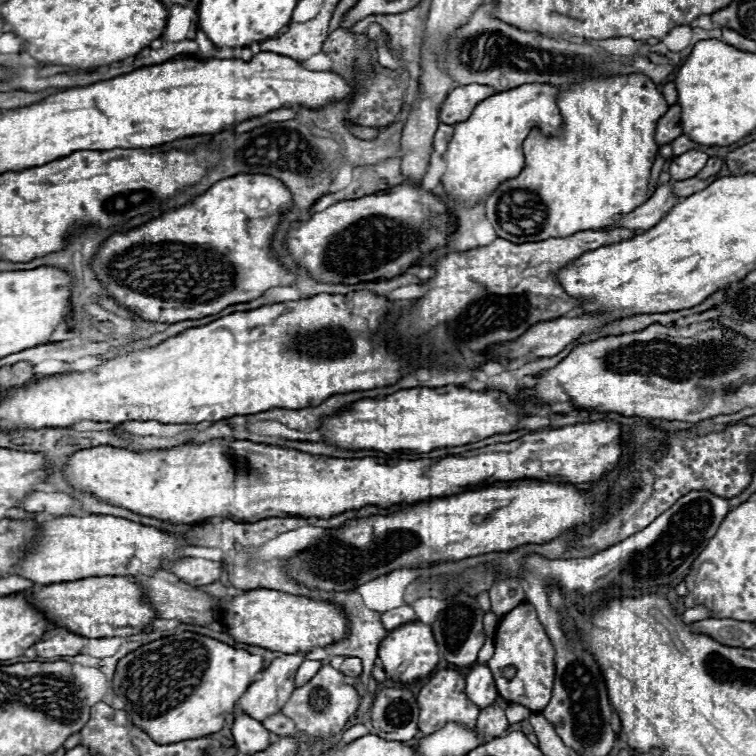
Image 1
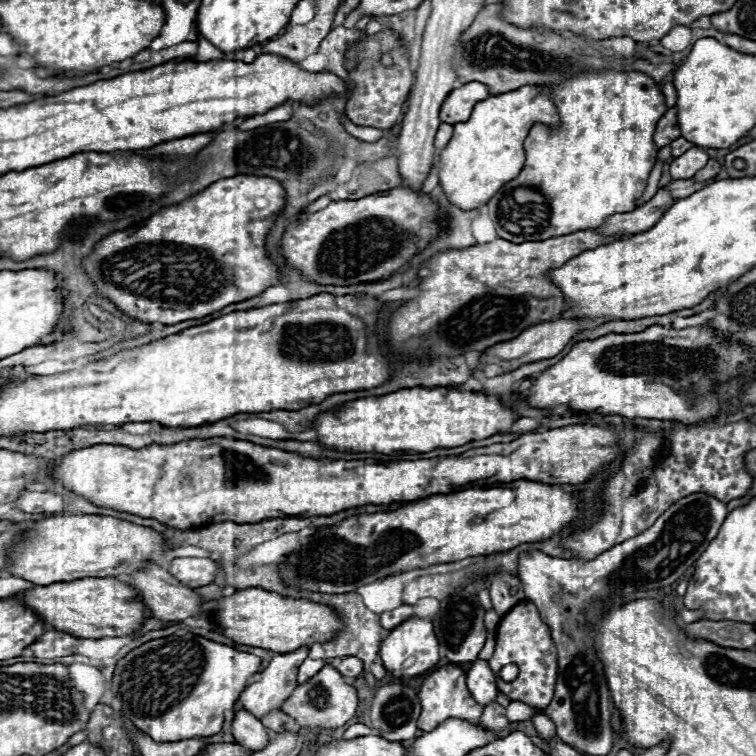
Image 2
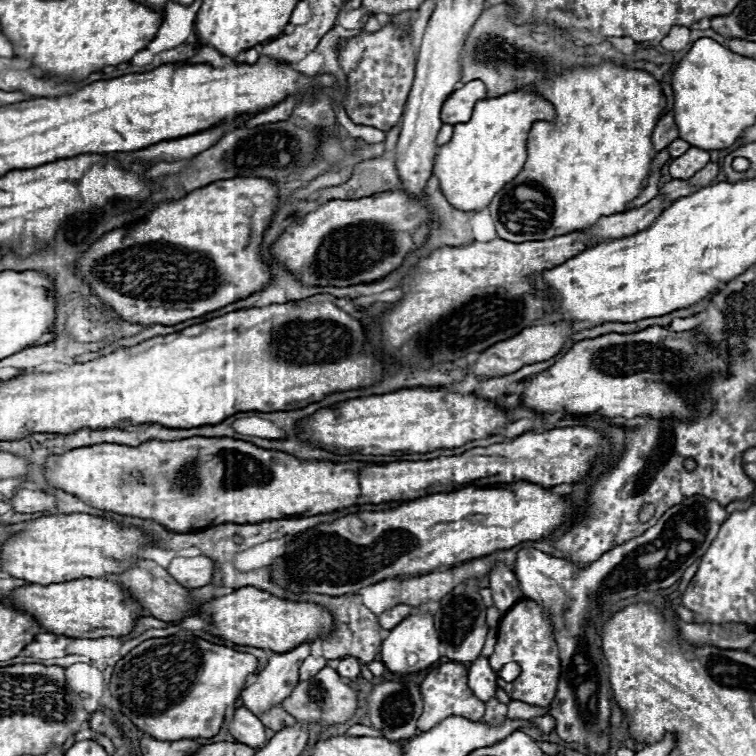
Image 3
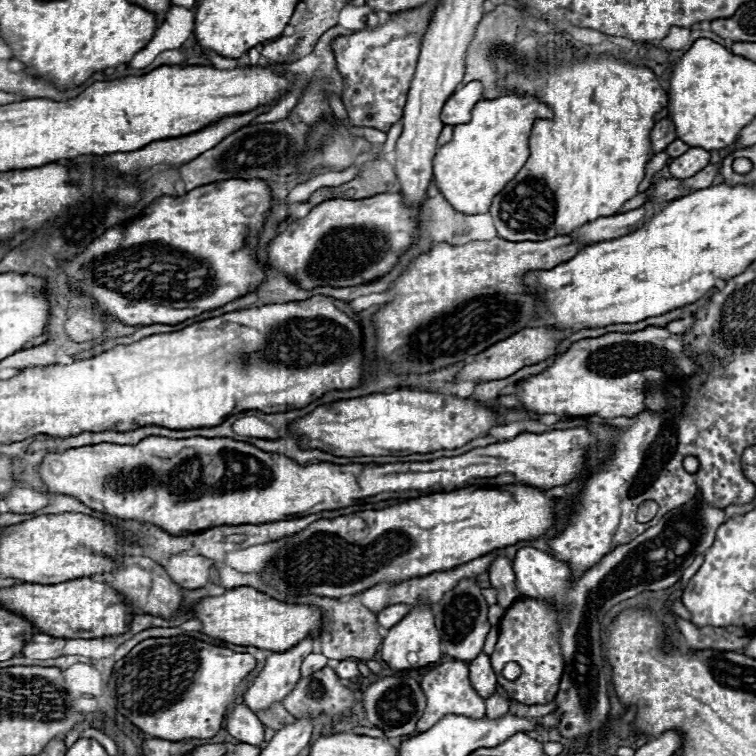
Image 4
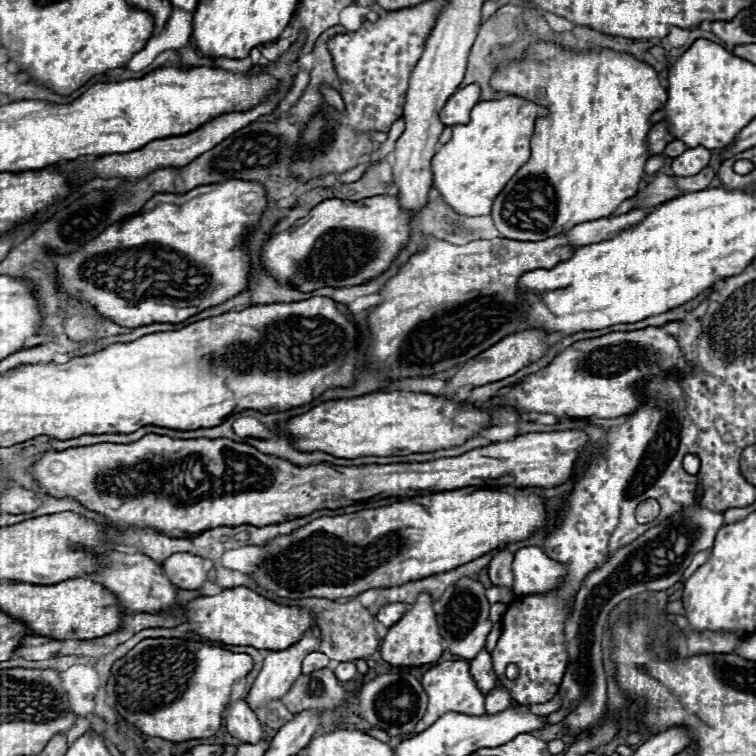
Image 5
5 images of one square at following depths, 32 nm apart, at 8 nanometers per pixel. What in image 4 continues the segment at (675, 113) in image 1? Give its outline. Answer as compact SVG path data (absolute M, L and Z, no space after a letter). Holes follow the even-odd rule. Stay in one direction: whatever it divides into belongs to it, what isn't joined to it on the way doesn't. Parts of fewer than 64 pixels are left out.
M668 118L654 124L654 128L650 132L650 144L652 144L654 154L662 152L674 140L676 140L676 132L674 132L674 126L672 126L672 122Z

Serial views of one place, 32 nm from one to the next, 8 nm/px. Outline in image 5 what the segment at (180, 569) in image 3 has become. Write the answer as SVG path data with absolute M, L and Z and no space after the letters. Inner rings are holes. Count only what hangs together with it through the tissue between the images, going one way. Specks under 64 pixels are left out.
M176 552L166 558L162 564L168 580L184 590L196 590L206 582L206 570L204 570L204 558L188 554L188 552Z

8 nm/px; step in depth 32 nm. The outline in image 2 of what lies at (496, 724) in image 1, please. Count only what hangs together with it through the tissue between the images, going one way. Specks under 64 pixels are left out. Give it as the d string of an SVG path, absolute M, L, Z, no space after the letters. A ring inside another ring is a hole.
M490 702L490 704L484 706L480 726L488 728L488 730L502 730L508 724L508 718L504 714L506 714L504 706L500 706L498 702Z

